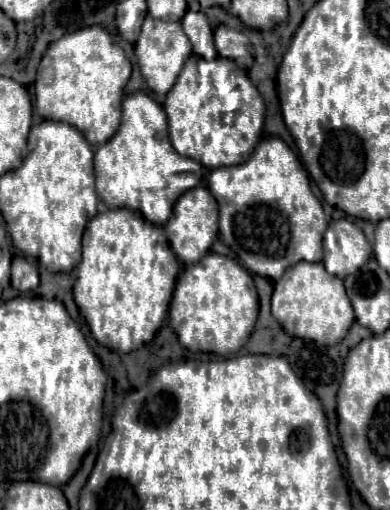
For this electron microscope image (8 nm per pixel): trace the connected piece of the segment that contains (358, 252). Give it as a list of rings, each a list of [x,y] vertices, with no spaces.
[[[342,218],[328,226],[324,234],[324,268],[330,274],[338,278],[354,274],[370,254],[372,248],[354,222]]]

